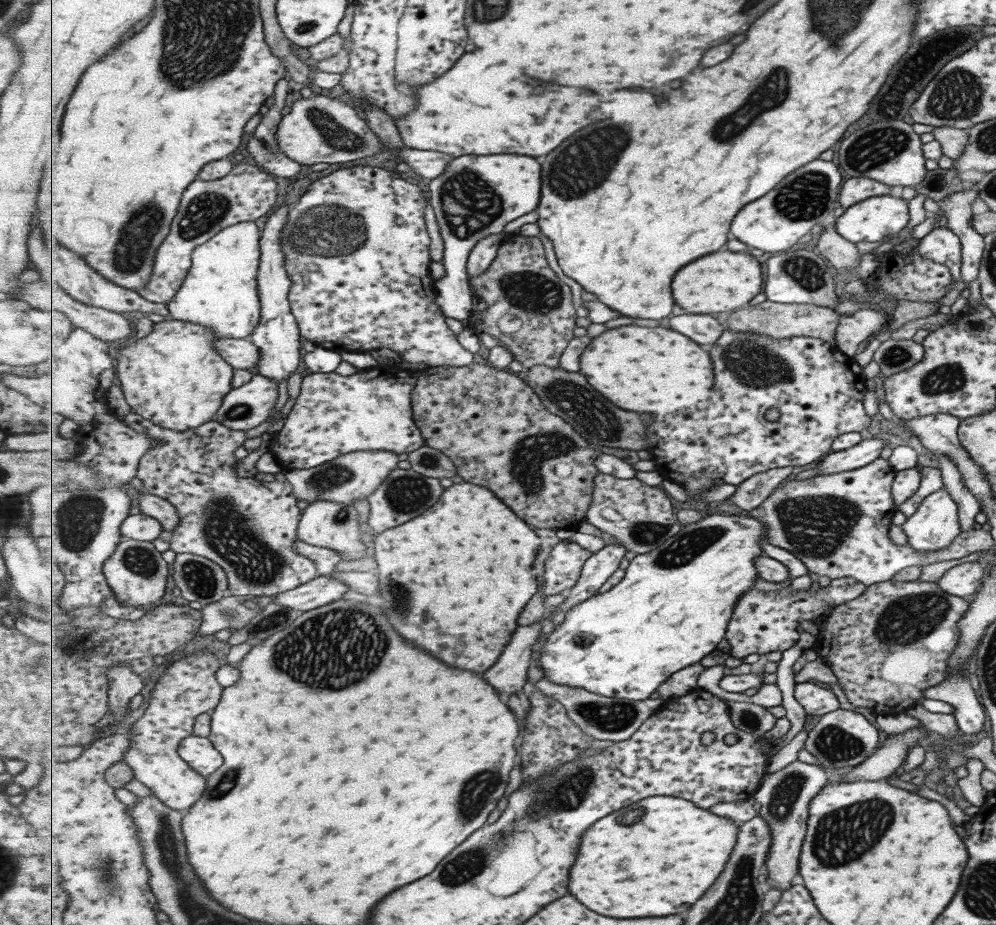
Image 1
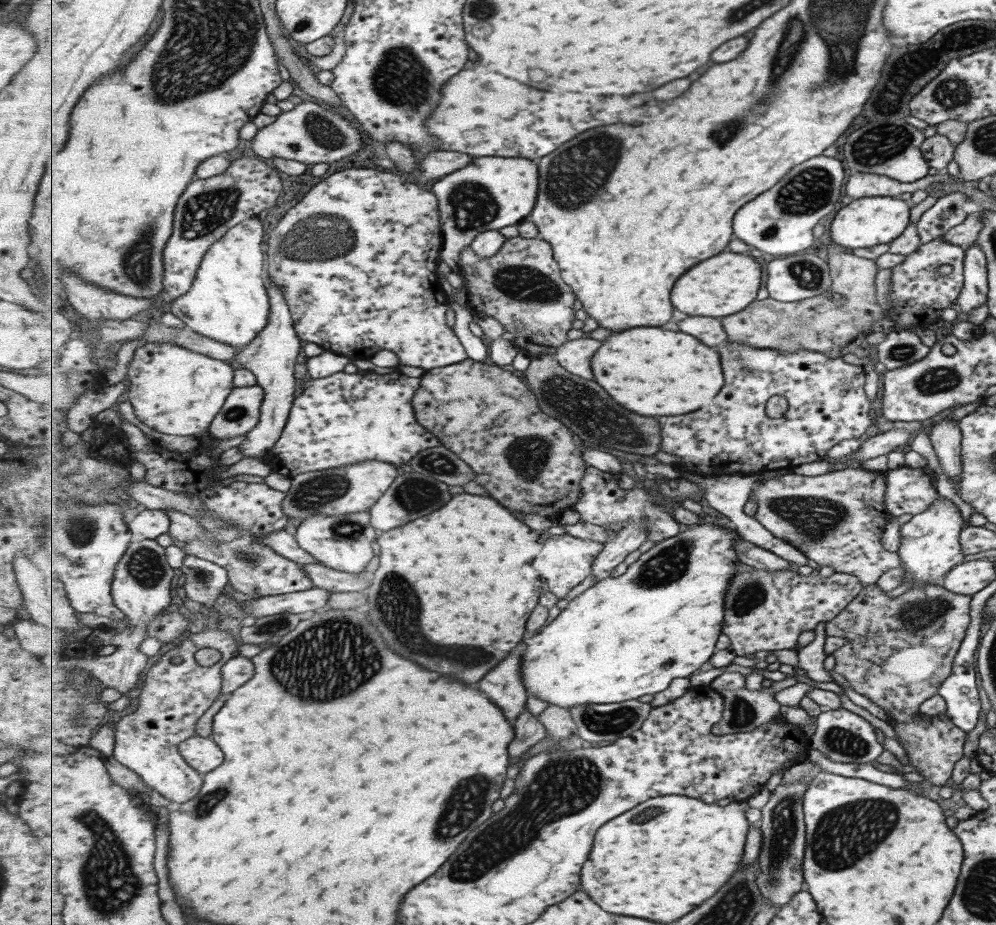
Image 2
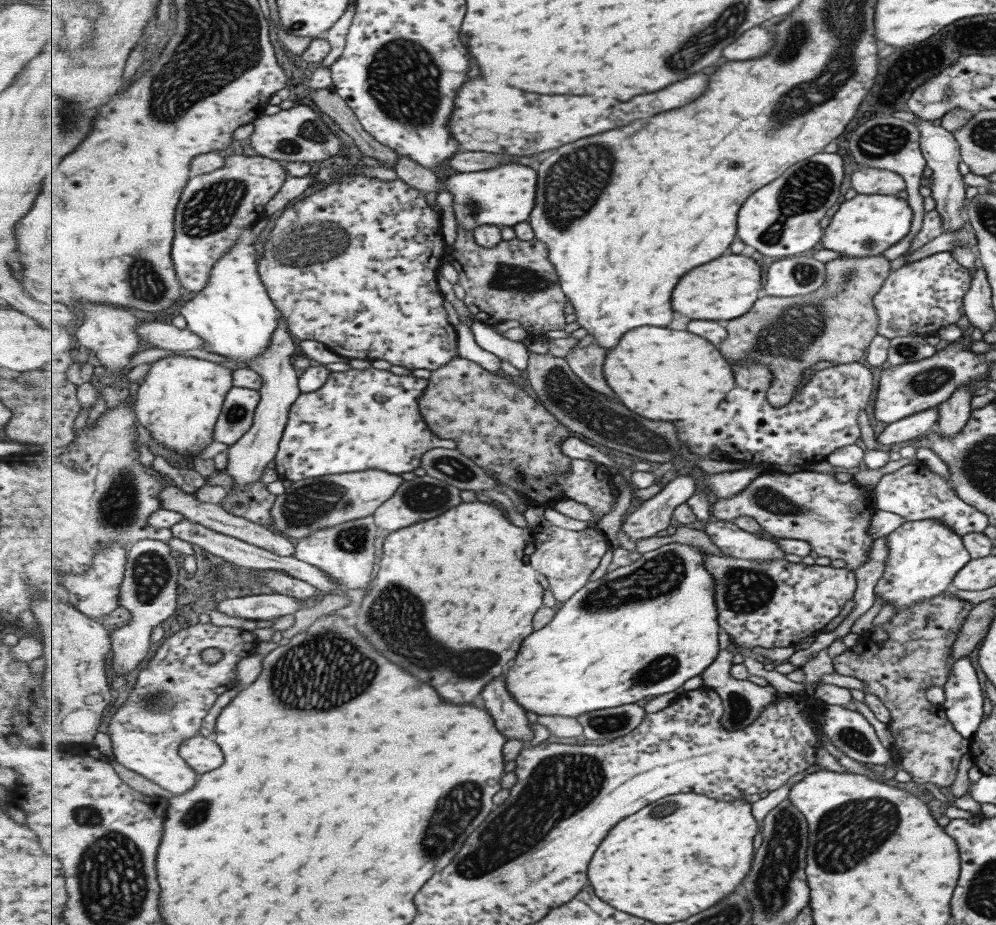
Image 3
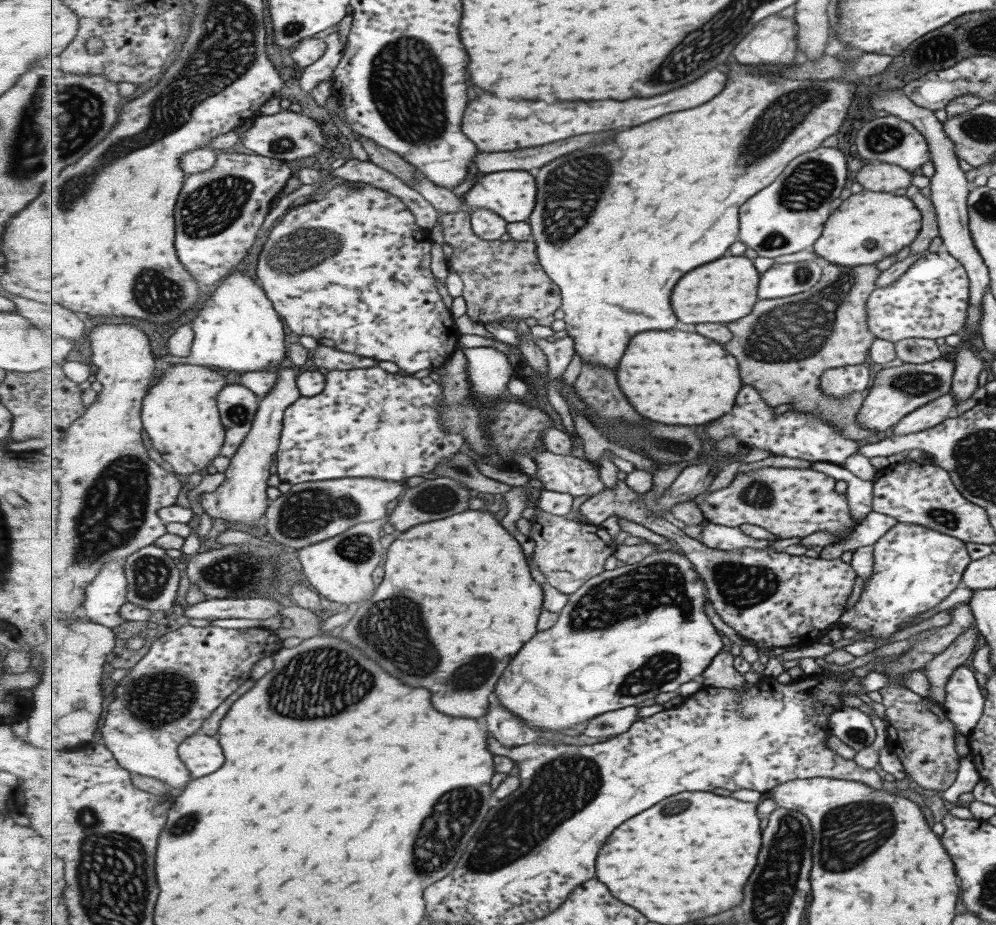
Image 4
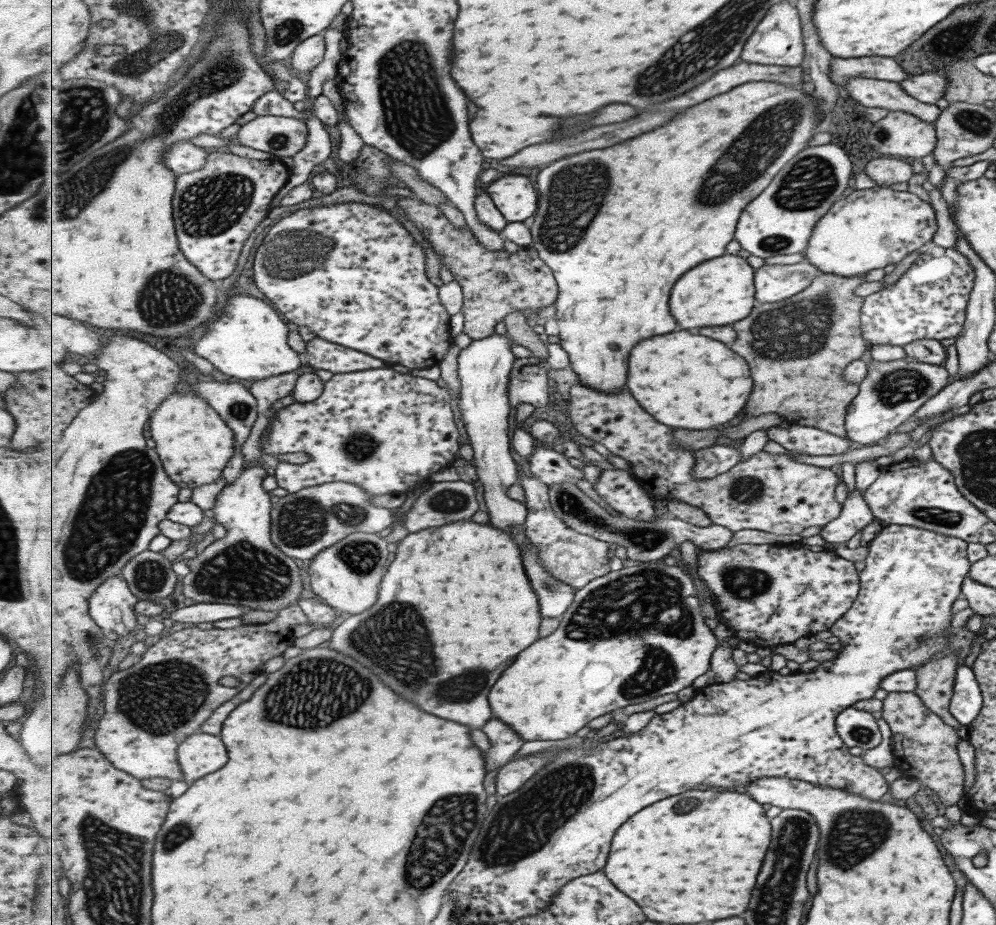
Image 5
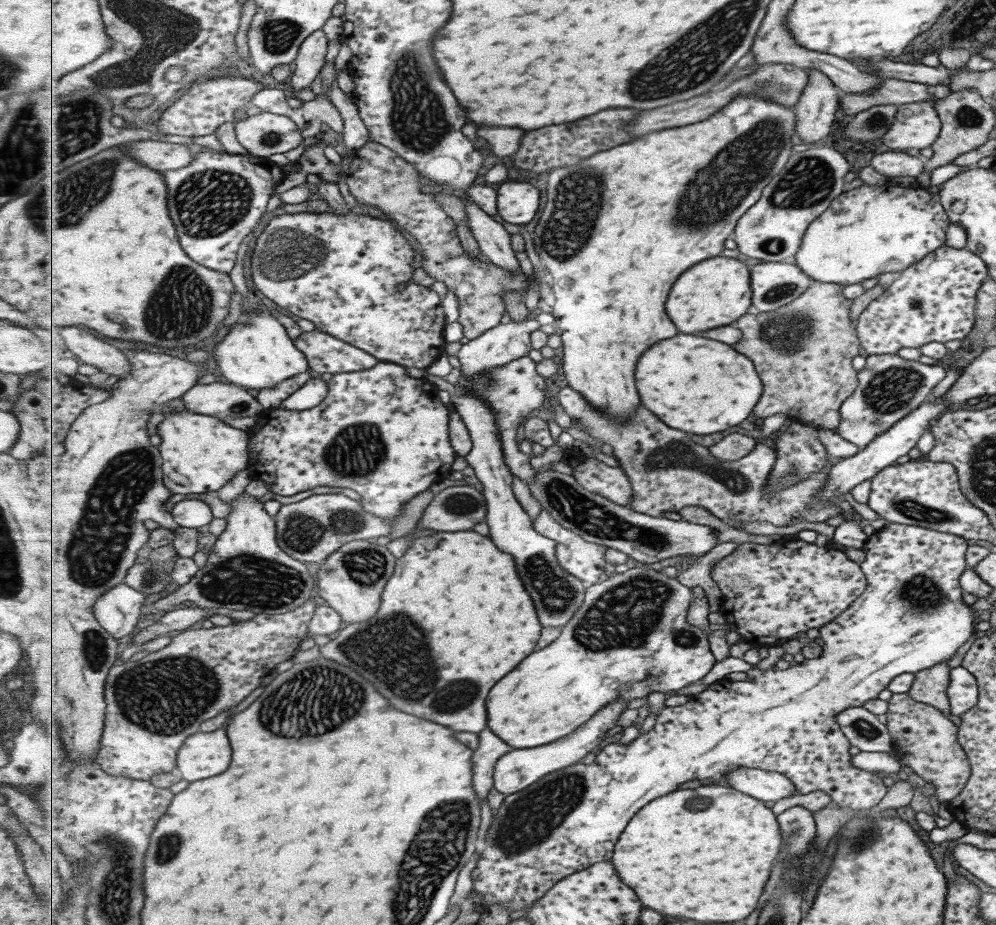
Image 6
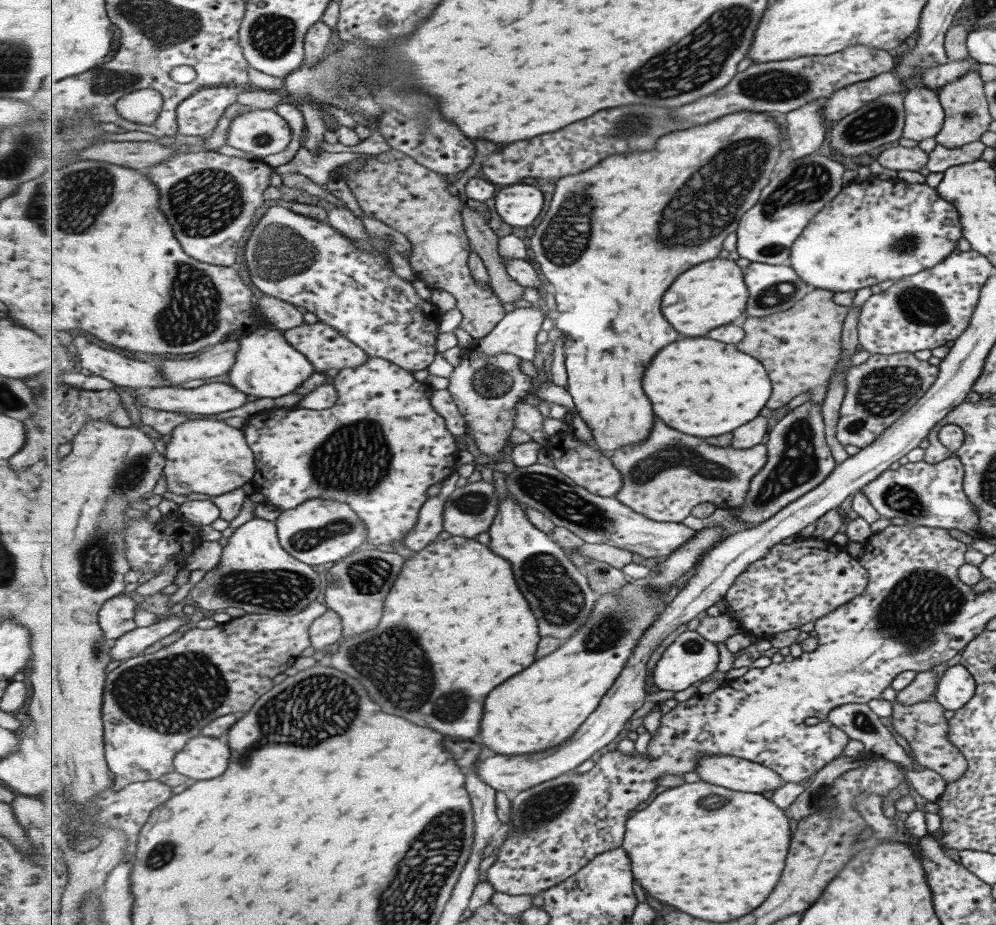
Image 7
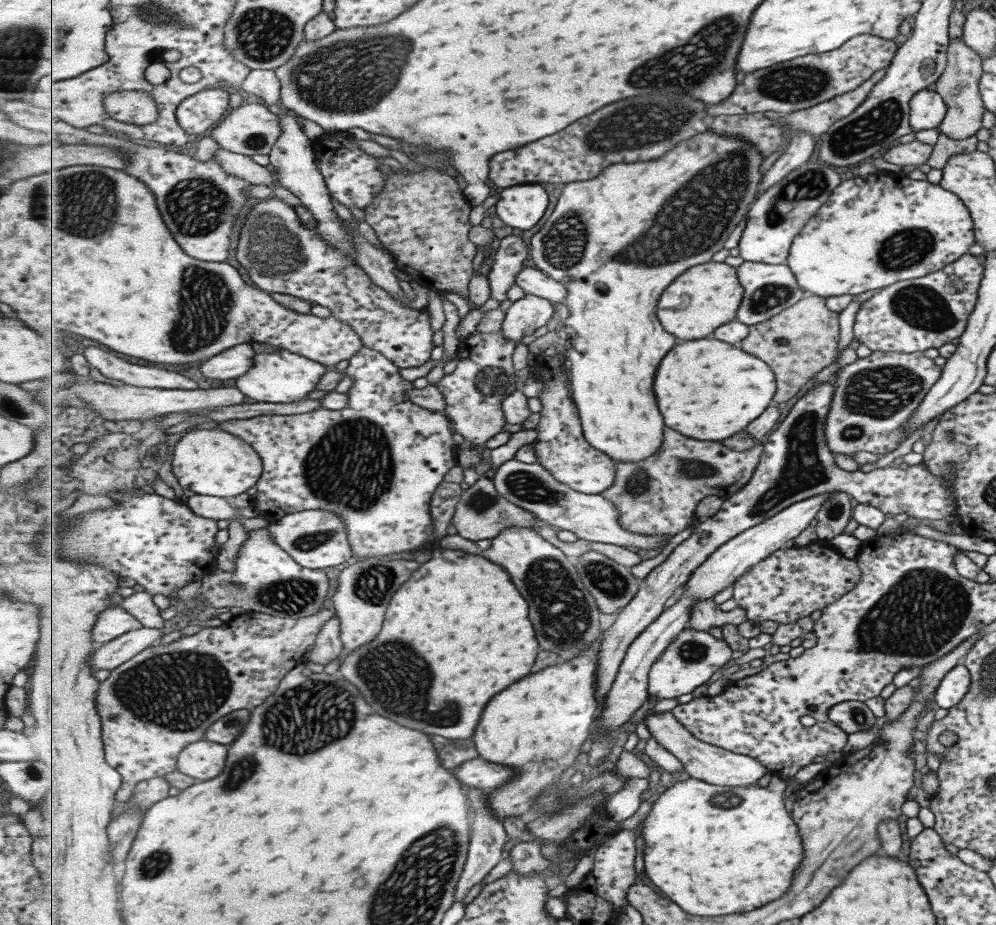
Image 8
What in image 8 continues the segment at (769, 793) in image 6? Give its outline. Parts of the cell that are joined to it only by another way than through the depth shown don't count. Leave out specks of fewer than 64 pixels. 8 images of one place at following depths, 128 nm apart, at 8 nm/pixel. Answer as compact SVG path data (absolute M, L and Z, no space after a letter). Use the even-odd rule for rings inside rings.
M671 711L656 712L645 717L644 723L650 735L655 737L663 748L669 750L683 764L684 770L693 778L709 781L709 784L717 786L743 787L757 784L767 772L771 772L760 760L743 754L736 754L717 747L703 740L699 740L695 734L689 732L684 724L672 714Z

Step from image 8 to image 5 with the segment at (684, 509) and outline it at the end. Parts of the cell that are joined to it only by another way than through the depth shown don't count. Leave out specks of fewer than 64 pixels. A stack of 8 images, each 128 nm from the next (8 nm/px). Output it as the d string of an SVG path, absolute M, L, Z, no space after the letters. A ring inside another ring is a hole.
M577 381L570 387L569 394L571 404L567 412L578 432L604 445L617 459L631 464L631 473L654 499L666 499L668 502L677 499L698 506L713 522L730 528L734 533L755 529L781 535L801 534L809 526L824 526L840 515L843 505L833 499L837 476L829 468L799 463L789 455L773 455L762 450L715 479L699 479L694 476L696 451L676 444L671 428L645 412L629 390L621 394L607 394Z

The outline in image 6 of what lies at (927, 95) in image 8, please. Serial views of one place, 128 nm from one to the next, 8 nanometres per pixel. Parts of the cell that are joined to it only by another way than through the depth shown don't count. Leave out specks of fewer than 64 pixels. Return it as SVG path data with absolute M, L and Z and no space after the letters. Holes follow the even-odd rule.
M932 99L895 107L893 122L879 139L888 151L903 153L913 148L920 152L937 139L940 120Z

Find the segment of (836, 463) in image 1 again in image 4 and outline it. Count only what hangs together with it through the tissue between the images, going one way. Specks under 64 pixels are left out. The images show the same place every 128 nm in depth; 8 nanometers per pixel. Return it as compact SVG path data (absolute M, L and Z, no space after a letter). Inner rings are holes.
M948 392L919 408L913 410L909 415L903 416L891 427L891 434L903 436L913 432L919 432L939 424L945 418L952 415L954 410L954 398Z

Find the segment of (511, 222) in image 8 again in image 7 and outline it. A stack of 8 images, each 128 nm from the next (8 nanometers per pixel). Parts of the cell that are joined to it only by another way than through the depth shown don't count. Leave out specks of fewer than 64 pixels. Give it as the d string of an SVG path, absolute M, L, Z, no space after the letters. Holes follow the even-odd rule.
M529 184L505 186L495 197L494 208L502 220L513 226L529 226L543 212L545 196L539 188Z

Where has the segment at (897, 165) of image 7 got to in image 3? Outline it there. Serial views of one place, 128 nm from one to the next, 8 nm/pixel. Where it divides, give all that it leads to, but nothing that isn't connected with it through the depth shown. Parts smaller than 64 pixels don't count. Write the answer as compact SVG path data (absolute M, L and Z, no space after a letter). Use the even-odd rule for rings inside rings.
M859 167L849 178L851 188L857 194L881 193L894 195L901 190L906 190L903 179L887 170Z

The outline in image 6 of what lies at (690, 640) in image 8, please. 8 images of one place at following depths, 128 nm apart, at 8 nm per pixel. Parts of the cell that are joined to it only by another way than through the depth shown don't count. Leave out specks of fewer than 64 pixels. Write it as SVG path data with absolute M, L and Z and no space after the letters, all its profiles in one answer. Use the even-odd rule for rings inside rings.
M633 567L623 573L617 573L608 579L603 579L599 583L589 585L585 595L584 603L579 611L576 612L573 620L562 628L561 636L549 644L543 650L537 650L533 656L529 656L529 660L525 660L525 664L521 664L521 668L517 668L517 672L511 672L509 676L505 676L505 680L501 680L501 684L497 684L497 688L493 688L493 692L489 694L489 722L488 726L493 729L505 742L515 750L537 748L557 742L575 732L583 724L587 724L597 712L603 710L609 704L624 698L624 700L635 700L635 698L647 698L652 692L671 692L677 691L691 683L698 683L705 678L711 668L715 666L715 655L712 652L712 646L709 642L708 634L705 634L701 628L689 624L687 614L689 614L689 606L693 602L693 592L689 585L683 584L678 576L671 578L662 570L655 568L639 568Z

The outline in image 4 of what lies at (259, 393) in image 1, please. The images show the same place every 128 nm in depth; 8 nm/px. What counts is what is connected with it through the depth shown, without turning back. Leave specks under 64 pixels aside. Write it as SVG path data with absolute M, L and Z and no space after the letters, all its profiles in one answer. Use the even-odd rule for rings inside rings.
M239 383L229 384L221 390L218 404L221 419L227 428L227 438L221 454L230 460L248 438L249 431L256 422L260 399L257 393Z

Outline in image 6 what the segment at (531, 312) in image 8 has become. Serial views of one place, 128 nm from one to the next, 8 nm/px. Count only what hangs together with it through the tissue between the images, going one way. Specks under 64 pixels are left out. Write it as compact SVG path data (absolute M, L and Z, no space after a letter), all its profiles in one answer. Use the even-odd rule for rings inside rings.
M534 319L511 320L509 323L500 324L479 338L474 338L472 341L462 345L458 352L458 360L460 361L460 370L464 376L472 378L472 376L481 373L487 373L495 367L505 366L514 360L519 360L529 354L531 346L531 332L541 330L541 324Z

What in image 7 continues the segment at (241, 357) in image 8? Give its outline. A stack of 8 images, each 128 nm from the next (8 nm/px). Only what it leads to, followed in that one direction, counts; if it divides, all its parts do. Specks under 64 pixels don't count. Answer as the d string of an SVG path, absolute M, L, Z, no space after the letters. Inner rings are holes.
M230 339L221 346L215 346L209 351L186 360L163 359L160 361L160 372L169 387L177 387L182 382L197 379L208 379L221 374L228 374L235 364L240 343Z

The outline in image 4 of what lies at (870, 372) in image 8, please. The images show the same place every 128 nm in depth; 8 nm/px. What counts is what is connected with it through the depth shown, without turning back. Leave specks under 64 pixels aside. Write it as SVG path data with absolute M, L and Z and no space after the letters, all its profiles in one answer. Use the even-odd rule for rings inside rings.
M939 357L923 364L902 363L900 366L880 369L873 378L873 384L869 388L869 392L863 395L864 402L860 406L859 412L857 412L856 421L864 429L869 429L873 435L877 431L891 428L898 420L901 420L903 416L909 415L916 408L950 392L953 371L954 364L951 357L948 359Z

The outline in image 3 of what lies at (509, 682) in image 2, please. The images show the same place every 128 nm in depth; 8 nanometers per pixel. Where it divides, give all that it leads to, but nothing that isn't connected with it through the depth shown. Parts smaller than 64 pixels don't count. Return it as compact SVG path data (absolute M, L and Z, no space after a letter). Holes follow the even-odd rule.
M504 675L493 680L489 688L485 688L483 700L485 700L485 708L497 720L497 728L501 728L505 736L509 736L509 741L519 739L529 742L535 736L527 720L526 708L519 704L507 688Z

